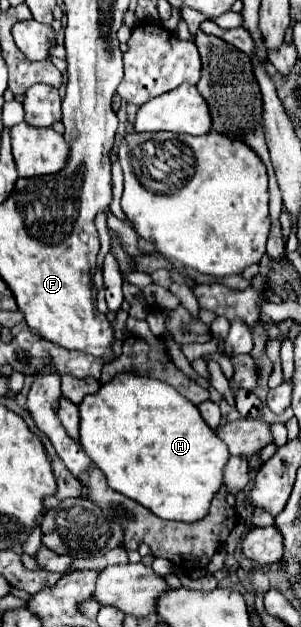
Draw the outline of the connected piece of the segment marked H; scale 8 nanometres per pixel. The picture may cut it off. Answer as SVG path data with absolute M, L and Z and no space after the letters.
M117 373L111 381L103 383L99 387L97 393L93 395L85 395L85 399L81 401L79 405L79 413L81 413L81 423L79 423L79 443L81 447L85 449L85 453L91 457L91 461L105 473L107 477L107 483L111 489L123 493L125 497L141 503L143 507L147 507L149 511L153 511L157 517L161 519L169 519L169 521L183 521L183 523L193 523L201 517L205 517L207 509L209 509L209 503L213 499L213 495L219 491L219 487L223 485L223 467L229 459L229 451L225 447L225 443L221 439L217 439L215 431L203 423L203 417L199 415L197 407L185 399L179 391L175 391L171 385L167 383L161 383L157 379L149 379L147 375L133 375L133 373Z

